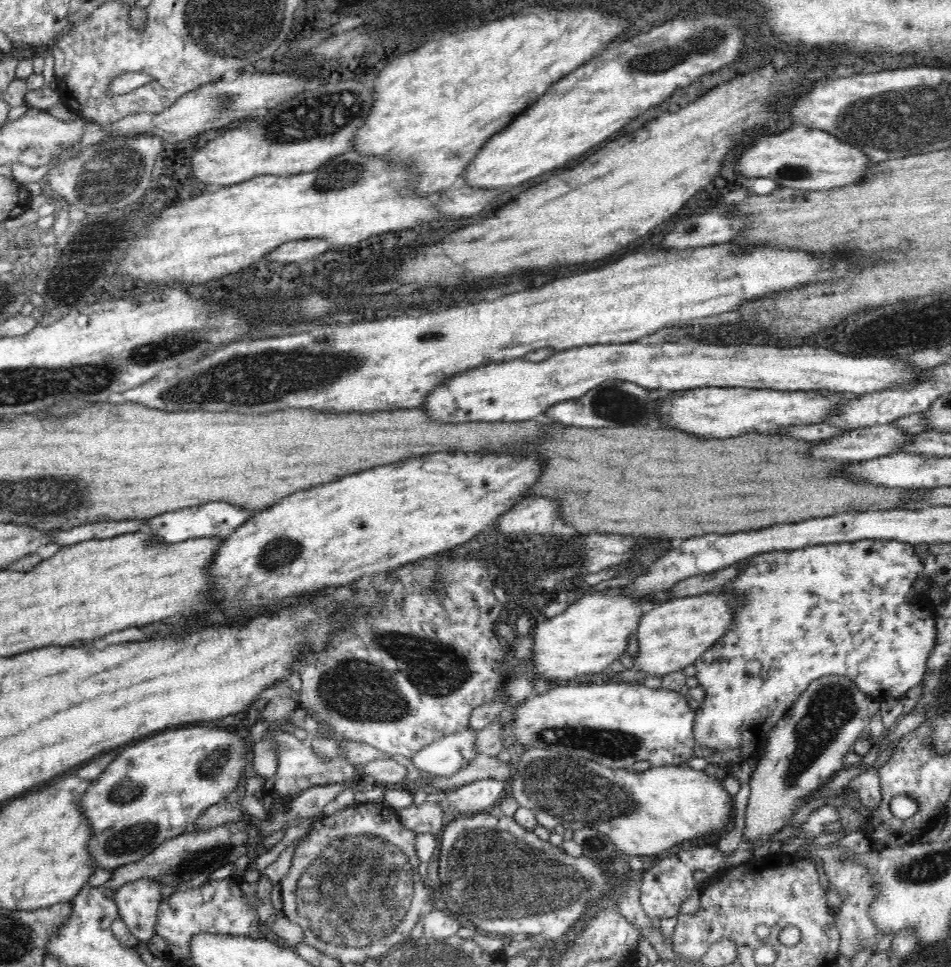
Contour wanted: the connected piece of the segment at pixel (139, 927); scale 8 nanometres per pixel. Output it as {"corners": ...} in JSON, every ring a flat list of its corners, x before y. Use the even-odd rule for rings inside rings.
{"corners":[[142,878,126,883,113,896,118,905,119,918,124,921,130,934,140,941,149,941,156,933,161,891,159,882]]}

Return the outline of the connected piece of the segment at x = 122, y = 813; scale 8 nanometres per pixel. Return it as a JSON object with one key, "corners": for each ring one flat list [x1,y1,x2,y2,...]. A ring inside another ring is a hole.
{"corners":[[202,726,202,728,186,728,186,730,174,730,174,732,164,732,164,734,156,734,156,736,150,736,146,740,140,740,136,744,130,744,128,748,124,748,121,754,116,757,116,760,112,760,106,767,106,769,100,773,98,778,92,782,90,780,90,788,84,790,84,796,80,798,78,806,80,806,80,812,86,816,86,822,92,826,92,834,88,838,88,854,92,858,92,862,96,864,94,870,103,868,104,870,110,870,110,868,118,868,124,866,129,862,136,862,145,856,148,856,157,846,160,846,165,840,169,838,177,837,184,832,193,832,193,822,197,816,201,815,206,808,216,804,228,797,233,792,238,780,240,773,245,771,250,766,250,749,247,748,247,744,251,742,245,742,236,732,224,730,224,726]]}

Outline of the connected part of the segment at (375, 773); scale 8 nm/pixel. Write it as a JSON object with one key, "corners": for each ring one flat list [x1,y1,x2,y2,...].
{"corners":[[397,757,390,759,374,759,356,767,360,775,368,774,368,776,372,776,379,785,405,782,407,783,407,787,410,787,409,781,406,780,408,765,404,760,400,760]]}

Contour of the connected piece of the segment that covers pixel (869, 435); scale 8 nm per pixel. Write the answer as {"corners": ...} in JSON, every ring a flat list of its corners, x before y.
{"corners":[[892,422,858,427,823,441,815,441,810,454,818,460,865,461,898,453,911,436,900,431]]}

